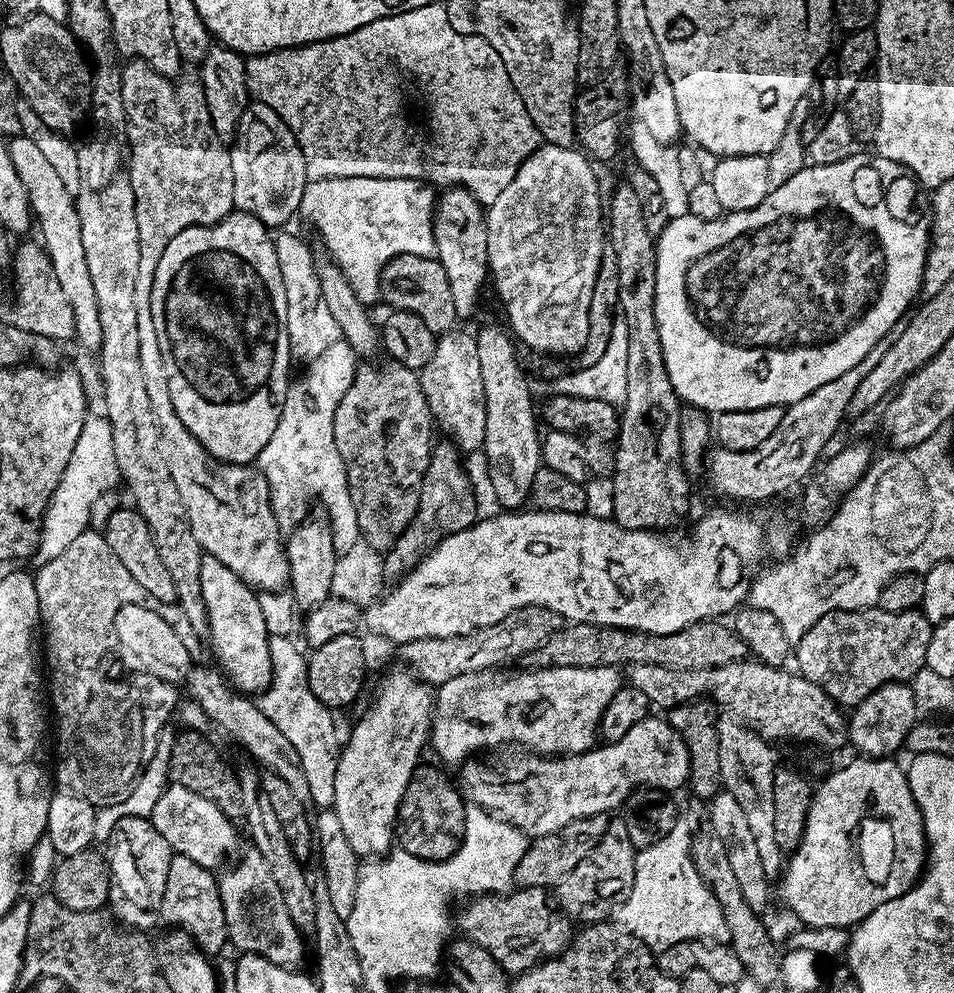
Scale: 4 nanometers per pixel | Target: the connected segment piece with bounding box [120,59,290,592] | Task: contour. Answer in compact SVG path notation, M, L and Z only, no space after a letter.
M138 59L125 64L128 65L123 65L120 73L120 89L128 123L128 173L134 186L138 218L138 283L134 285L134 307L138 309L138 362L142 362L142 382L150 397L150 410L158 422L162 458L166 458L166 470L170 470L170 478L187 508L191 532L201 551L218 558L250 586L266 592L278 592L289 585L289 560L282 536L280 540L282 524L272 511L266 478L255 467L247 464L223 464L215 460L190 434L190 430L182 426L182 418L178 418L174 402L170 402L170 386L166 382L162 350L158 350L158 334L154 331L152 313L154 270L158 266L158 258L162 258L162 250L170 246L170 238L174 238L174 234L182 234L182 230L187 228L216 224L232 215L236 206L232 154L229 145L214 130L204 88L199 79L180 78L173 82Z

